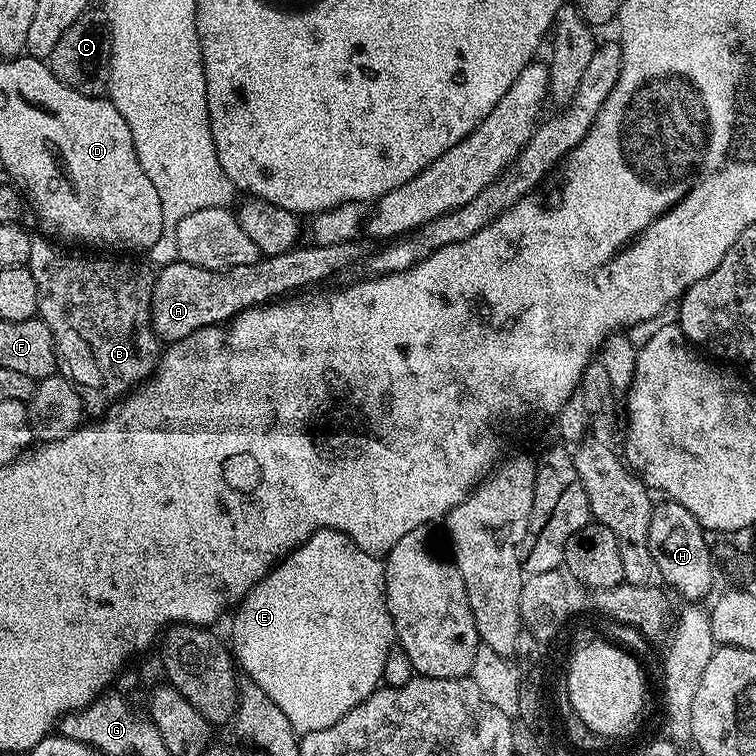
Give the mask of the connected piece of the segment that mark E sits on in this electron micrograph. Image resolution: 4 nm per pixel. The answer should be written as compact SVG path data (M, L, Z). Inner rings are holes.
M323 528L315 532L307 542L299 544L272 571L266 573L248 591L247 596L240 601L234 615L236 615L236 621L232 624L230 648L234 653L237 665L242 669L243 675L247 679L254 681L258 686L262 686L262 690L266 690L266 694L270 694L270 702L274 702L274 706L278 706L278 710L282 710L282 714L286 714L286 719L290 721L293 732L297 734L313 732L314 730L326 730L326 726L334 726L334 722L338 722L338 718L342 718L351 708L358 706L366 698L370 698L370 694L381 687L386 658L397 643L392 615L386 606L384 560L381 557L366 554L346 534L329 528Z

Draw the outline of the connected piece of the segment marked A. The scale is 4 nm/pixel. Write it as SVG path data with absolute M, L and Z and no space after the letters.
M372 238L347 240L334 246L318 246L308 242L282 254L261 256L252 264L224 268L220 272L194 266L182 259L175 260L174 263L159 269L154 276L152 325L156 337L165 345L170 345L194 334L194 330L202 330L215 324L227 324L239 312L261 304L271 304L289 294L323 285L320 284L323 280L328 280L355 264L356 267L363 265L377 248L377 241Z

